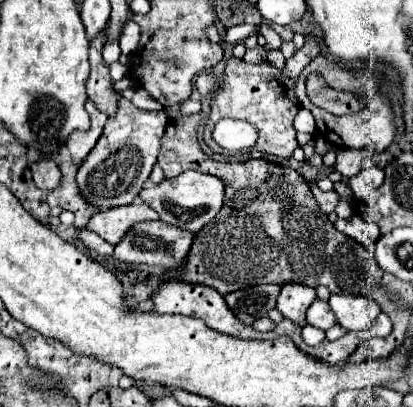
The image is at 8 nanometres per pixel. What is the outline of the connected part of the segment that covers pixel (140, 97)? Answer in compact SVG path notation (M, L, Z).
M128 88L126 92L120 92L124 98L130 98L138 108L146 108L146 110L162 110L162 104L156 102L146 90L142 88Z

